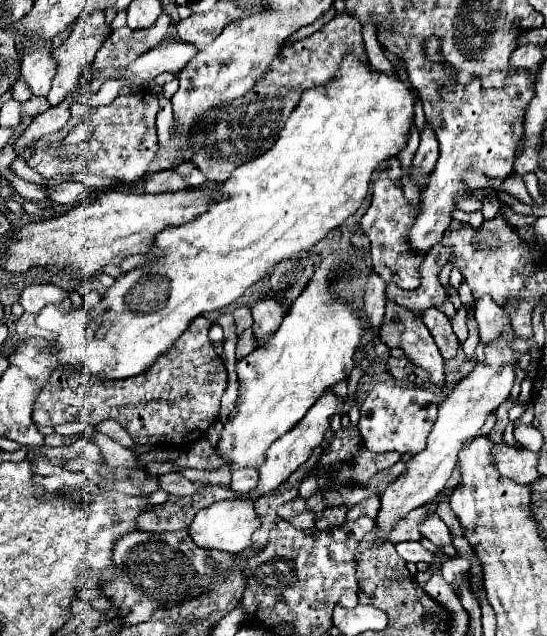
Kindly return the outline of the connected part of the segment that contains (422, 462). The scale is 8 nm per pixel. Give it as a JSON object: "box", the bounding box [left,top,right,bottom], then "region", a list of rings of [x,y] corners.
{"box":[373,339,519,545],"region":[[[493,339],[485,345],[485,361],[477,361],[475,367],[455,383],[451,393],[443,403],[439,403],[439,417],[427,437],[425,451],[417,453],[409,463],[407,471],[397,477],[393,485],[385,489],[381,495],[381,509],[375,519],[375,541],[373,545],[383,545],[389,537],[389,533],[395,529],[395,525],[407,517],[409,511],[433,503],[443,491],[447,481],[451,479],[455,465],[457,465],[457,453],[463,447],[463,441],[469,437],[475,437],[479,429],[483,427],[487,415],[495,411],[507,397],[515,383],[515,367],[519,363],[517,353],[513,351],[513,341],[505,349],[501,349],[501,339]]]}

